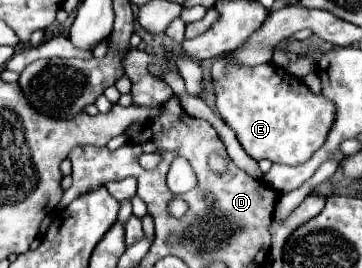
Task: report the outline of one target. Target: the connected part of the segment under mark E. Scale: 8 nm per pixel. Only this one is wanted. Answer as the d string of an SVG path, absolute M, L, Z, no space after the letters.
M225 58L216 59L211 68L216 83L216 111L236 133L244 151L260 159L282 165L306 163L318 151L334 123L334 105L322 95L314 95L302 79L286 69L264 63L256 67L226 67Z

